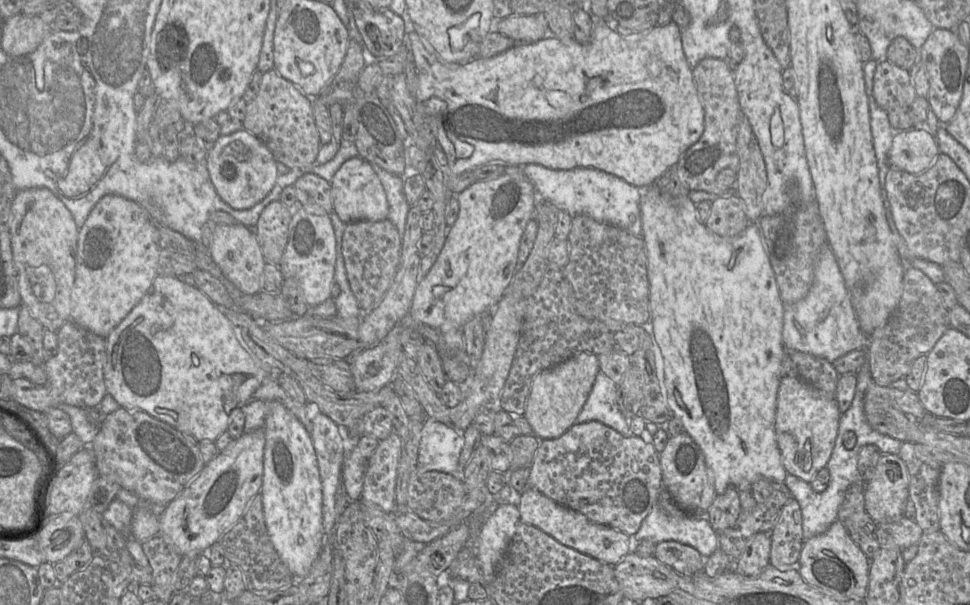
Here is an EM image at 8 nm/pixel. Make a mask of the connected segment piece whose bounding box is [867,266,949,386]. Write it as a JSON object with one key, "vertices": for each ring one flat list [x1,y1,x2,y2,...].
{"vertices":[[906,266,903,274,903,291,895,310,887,323,868,337,867,362,874,383,879,386,890,386,893,381,905,378,916,358,927,355,948,327,948,309,945,307,936,285,921,270]]}

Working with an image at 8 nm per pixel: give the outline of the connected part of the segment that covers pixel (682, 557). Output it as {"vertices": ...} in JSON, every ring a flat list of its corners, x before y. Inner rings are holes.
{"vertices":[[676,541,655,544,653,556,681,575,692,576,702,572,704,558,693,547]]}

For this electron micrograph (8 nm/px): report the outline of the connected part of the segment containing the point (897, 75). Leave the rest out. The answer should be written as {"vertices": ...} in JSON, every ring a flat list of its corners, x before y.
{"vertices":[[887,59,877,63,872,94,877,105,886,112,892,108,910,108,917,97,909,71]]}

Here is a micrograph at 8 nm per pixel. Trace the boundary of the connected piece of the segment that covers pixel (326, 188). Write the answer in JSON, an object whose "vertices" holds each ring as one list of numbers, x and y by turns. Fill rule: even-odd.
{"vertices":[[305,173,294,183,297,205,314,215,326,215,333,211,331,185,313,173]]}

